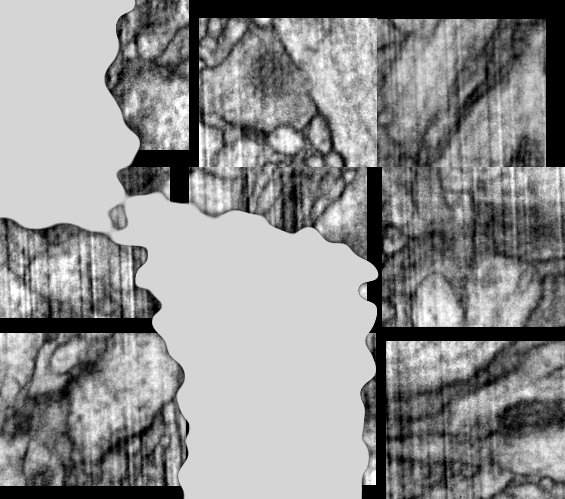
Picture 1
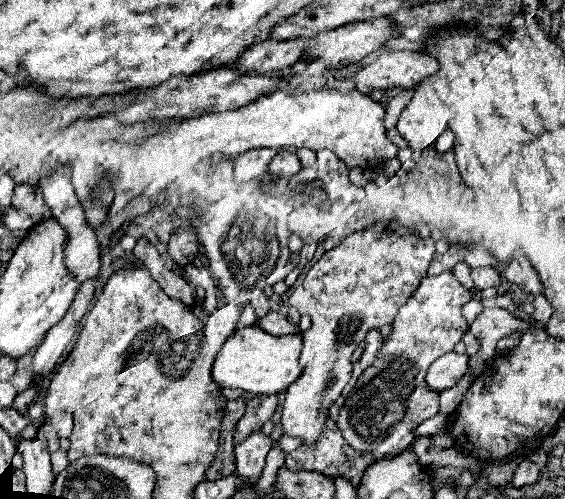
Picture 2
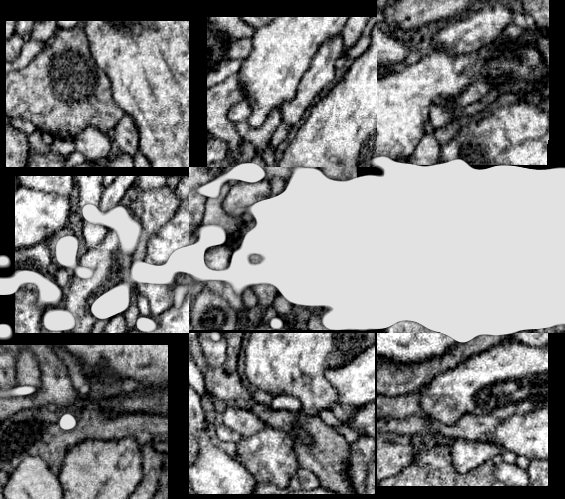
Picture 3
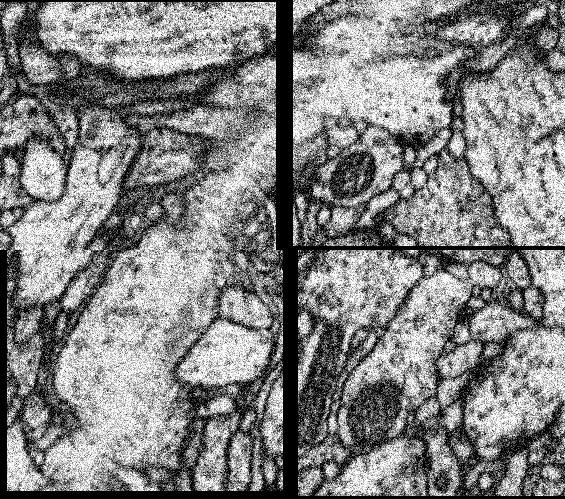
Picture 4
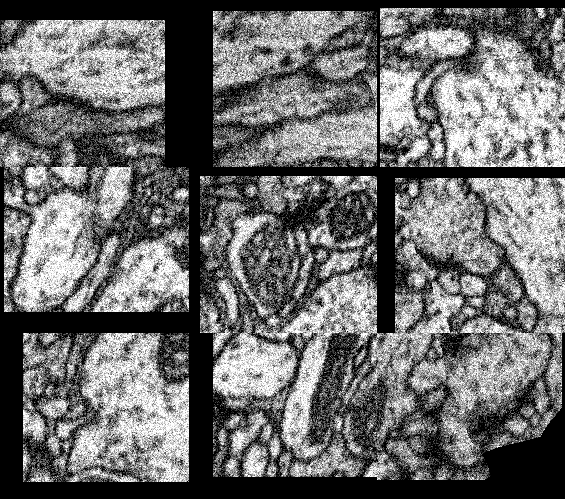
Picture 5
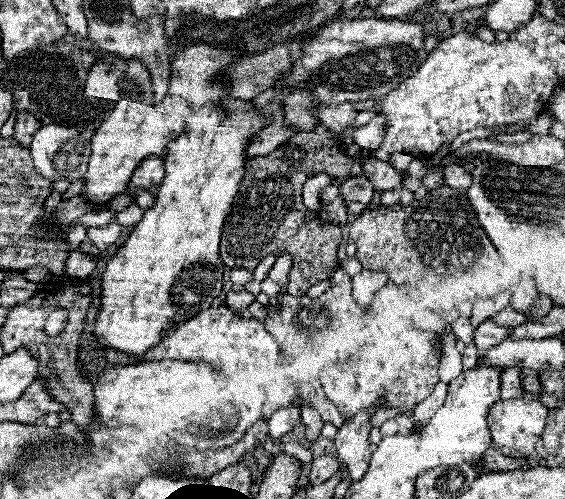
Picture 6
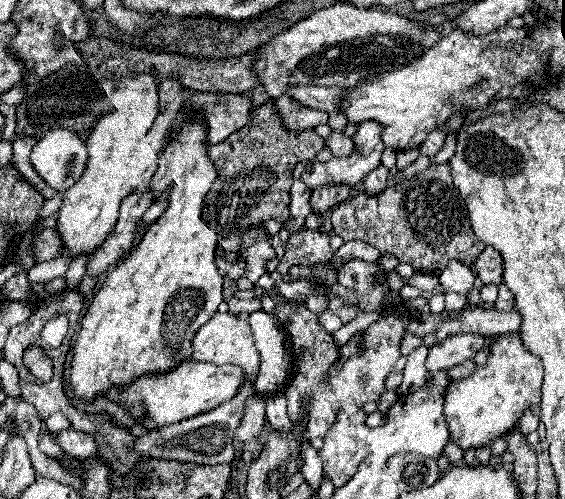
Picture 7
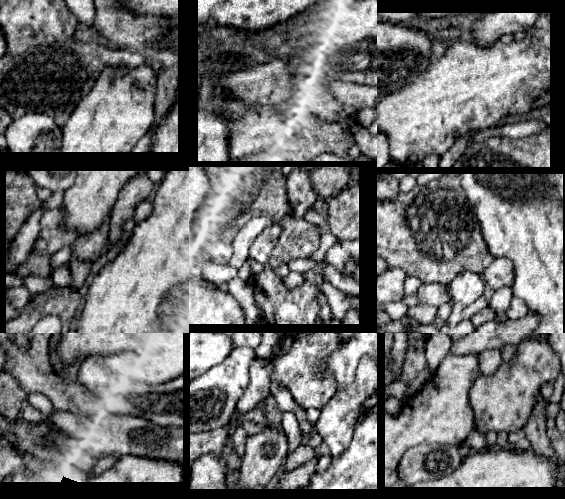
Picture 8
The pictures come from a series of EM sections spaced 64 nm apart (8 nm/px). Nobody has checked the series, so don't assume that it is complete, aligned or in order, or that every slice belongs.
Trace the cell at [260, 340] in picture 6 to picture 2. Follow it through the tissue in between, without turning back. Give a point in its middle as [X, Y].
[276, 323]

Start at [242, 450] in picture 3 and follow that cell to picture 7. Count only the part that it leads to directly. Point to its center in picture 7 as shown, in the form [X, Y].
[96, 491]

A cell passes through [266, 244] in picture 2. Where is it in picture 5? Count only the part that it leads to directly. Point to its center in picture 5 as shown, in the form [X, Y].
[263, 257]

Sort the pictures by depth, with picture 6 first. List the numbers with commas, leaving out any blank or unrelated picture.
6, 8, 7, 3, 1, 4, 5, 2

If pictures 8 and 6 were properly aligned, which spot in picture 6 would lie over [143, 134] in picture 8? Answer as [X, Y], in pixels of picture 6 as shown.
[169, 144]

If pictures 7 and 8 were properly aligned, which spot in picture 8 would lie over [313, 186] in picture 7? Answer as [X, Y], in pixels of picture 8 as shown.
[308, 180]

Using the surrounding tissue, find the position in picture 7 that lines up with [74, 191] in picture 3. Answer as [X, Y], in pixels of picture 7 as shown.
[256, 362]

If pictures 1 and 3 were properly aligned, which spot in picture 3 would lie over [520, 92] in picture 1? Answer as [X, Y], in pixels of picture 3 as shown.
[368, 90]

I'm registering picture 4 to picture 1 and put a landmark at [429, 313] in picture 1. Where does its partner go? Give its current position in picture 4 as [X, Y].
[34, 166]

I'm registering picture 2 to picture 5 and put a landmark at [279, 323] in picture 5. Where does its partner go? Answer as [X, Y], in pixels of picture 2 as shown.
[291, 285]

